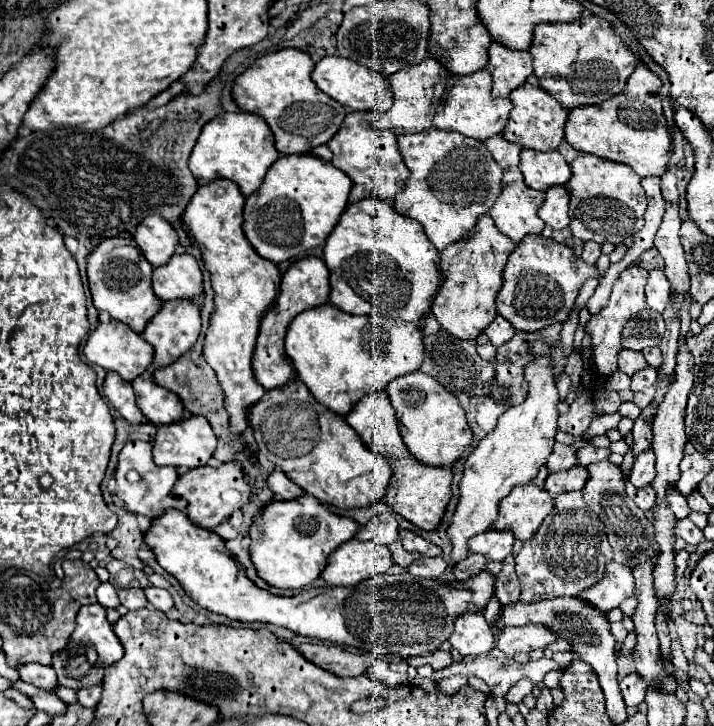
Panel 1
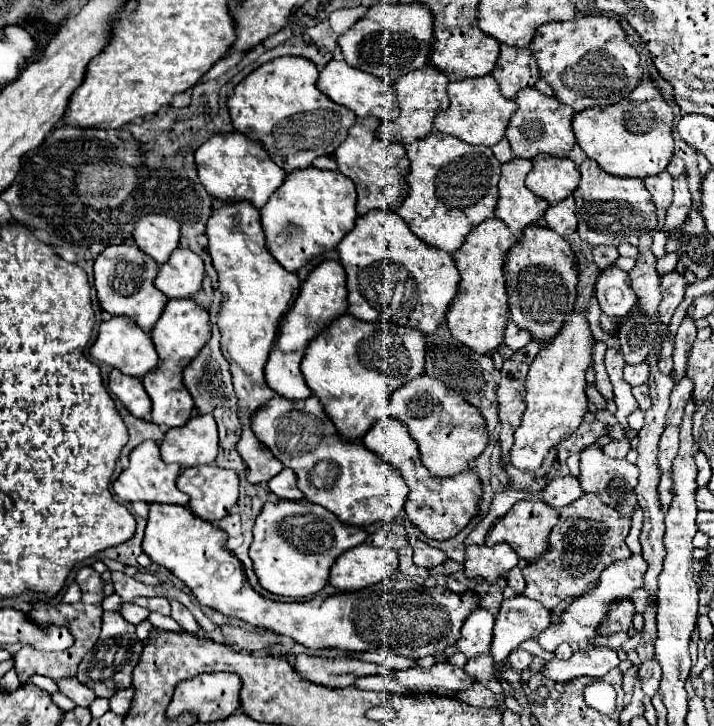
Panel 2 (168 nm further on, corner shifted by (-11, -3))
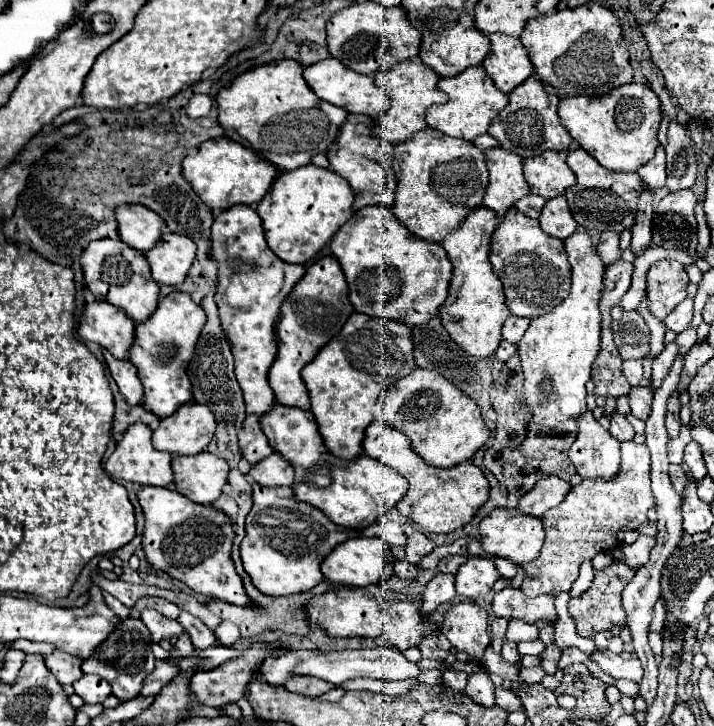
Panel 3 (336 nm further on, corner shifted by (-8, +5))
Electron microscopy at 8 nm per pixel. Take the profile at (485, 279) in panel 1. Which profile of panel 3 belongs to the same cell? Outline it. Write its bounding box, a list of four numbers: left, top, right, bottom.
[440,207,510,359]

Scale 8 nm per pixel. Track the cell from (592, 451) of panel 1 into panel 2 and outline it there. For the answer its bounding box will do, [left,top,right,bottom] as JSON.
[603,439,629,459]

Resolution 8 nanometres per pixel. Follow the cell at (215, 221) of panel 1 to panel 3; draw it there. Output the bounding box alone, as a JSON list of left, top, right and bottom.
[212,205,306,463]

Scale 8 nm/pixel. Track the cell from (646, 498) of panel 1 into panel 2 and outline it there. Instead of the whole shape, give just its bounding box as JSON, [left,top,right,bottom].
[657,475,673,511]

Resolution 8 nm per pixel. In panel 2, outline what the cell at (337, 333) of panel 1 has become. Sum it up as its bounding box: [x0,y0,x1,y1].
[301,313,425,441]

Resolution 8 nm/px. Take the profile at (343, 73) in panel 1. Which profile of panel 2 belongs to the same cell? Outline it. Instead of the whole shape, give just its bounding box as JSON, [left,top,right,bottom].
[317,61,399,121]

